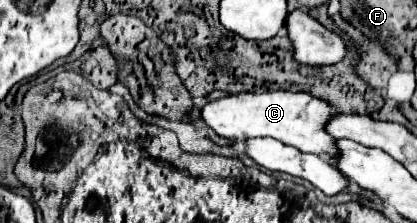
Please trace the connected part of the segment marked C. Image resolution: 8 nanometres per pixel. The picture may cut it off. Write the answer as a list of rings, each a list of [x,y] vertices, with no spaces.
[[[277,90],[263,94],[257,92],[227,94],[217,100],[209,100],[199,110],[201,120],[223,138],[245,140],[255,136],[269,136],[301,152],[313,152],[321,156],[335,156],[335,146],[333,146],[335,138],[331,138],[323,130],[323,124],[333,114],[337,114],[337,110],[331,108],[327,102],[313,98],[305,92],[291,92],[291,90]]]

